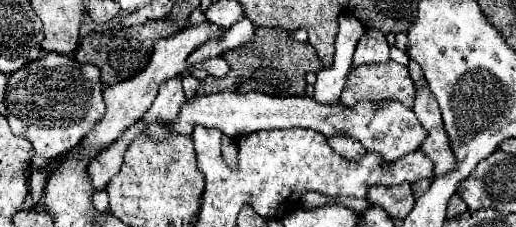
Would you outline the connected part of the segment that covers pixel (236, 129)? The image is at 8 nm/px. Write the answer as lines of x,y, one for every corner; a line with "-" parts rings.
223,91
213,95
199,95
189,99
179,115
173,121
155,121
143,129
141,135
163,141
169,135
191,135
195,125
203,127
215,127
223,131
227,137
235,139
241,135
249,135
261,129
291,129
291,127
305,127
323,133
325,137
331,135
347,135
357,139
367,151
379,153
385,161
395,161
411,151
417,151
423,143
423,137
427,137
427,131
417,121
415,113
411,109
405,109
399,101
361,101
357,107
349,109
341,103
337,105
319,105
313,97
277,97
277,95
265,95
259,91
239,93
239,91

